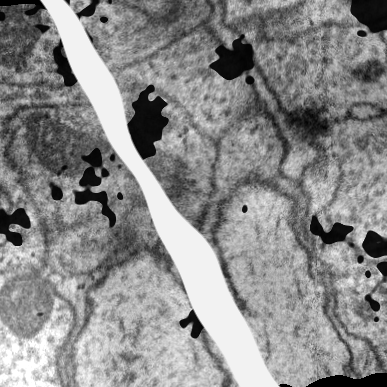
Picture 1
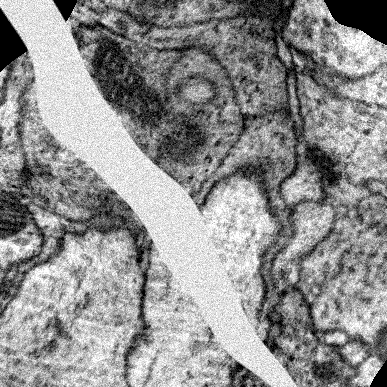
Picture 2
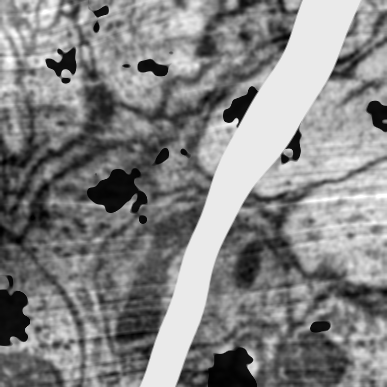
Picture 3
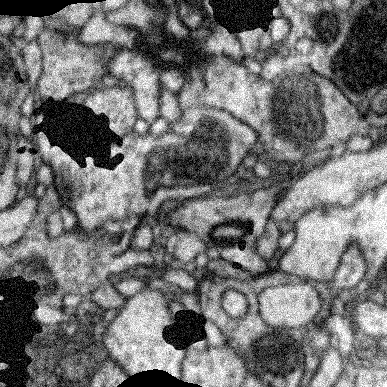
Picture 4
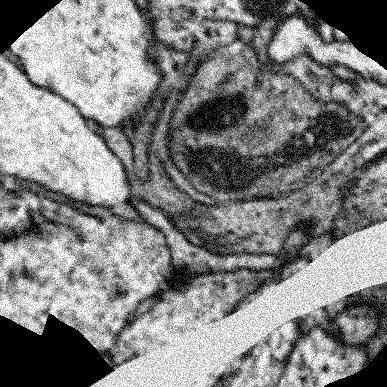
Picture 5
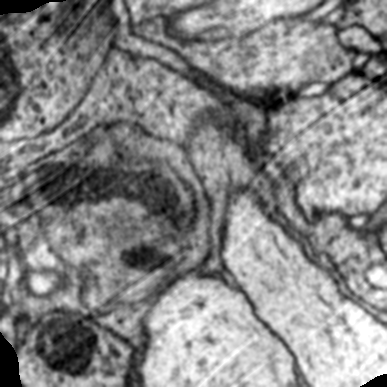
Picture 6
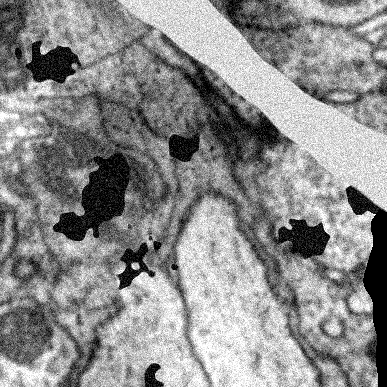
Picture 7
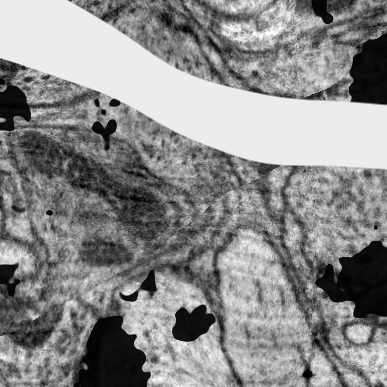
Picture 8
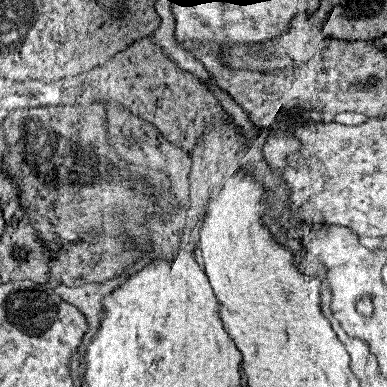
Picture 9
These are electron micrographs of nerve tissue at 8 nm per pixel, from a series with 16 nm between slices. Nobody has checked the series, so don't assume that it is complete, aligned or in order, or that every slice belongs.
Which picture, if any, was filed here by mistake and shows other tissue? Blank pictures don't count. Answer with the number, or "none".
4

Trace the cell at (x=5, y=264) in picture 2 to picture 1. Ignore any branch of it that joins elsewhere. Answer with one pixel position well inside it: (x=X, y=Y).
(x=17, y=326)

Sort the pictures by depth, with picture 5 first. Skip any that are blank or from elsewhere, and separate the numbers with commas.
5, 8, 3, 6, 7, 9, 1, 2

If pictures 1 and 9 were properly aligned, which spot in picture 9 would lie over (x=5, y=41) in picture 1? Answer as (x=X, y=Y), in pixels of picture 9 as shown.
(x=0, y=30)

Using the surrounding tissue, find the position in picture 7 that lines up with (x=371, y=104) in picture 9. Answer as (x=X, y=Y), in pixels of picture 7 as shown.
(x=361, y=83)

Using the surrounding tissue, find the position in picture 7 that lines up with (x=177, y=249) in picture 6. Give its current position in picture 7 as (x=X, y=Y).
(x=137, y=229)

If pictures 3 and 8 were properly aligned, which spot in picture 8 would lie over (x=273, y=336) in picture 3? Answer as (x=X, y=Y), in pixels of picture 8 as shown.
(x=31, y=291)

